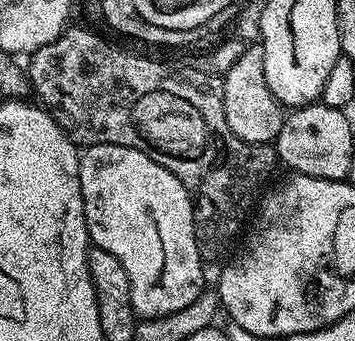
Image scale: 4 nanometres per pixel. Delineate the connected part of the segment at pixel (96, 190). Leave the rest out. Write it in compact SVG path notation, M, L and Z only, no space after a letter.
M95 144L84 147L79 157L79 180L85 209L85 223L90 243L96 249L106 250L123 264L127 280L131 280L131 304L138 319L171 316L195 300L206 289L203 259L197 247L193 227L193 199L189 190L167 168L155 164L151 156L135 148L115 144Z

